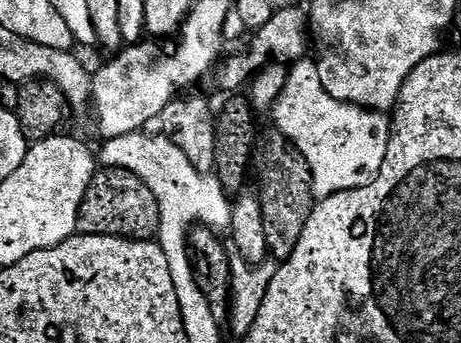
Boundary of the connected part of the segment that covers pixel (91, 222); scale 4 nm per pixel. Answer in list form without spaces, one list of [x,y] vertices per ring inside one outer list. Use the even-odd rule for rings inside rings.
[[[103,168],[96,171],[85,198],[79,207],[78,231],[84,236],[116,236],[122,240],[151,240],[159,230],[159,203],[137,178],[137,174],[124,168]]]

